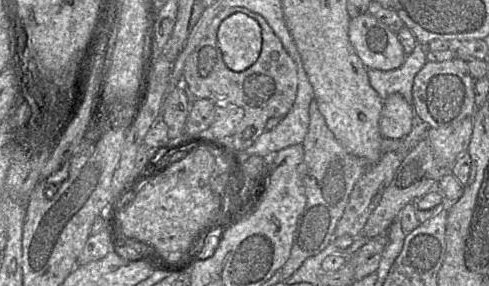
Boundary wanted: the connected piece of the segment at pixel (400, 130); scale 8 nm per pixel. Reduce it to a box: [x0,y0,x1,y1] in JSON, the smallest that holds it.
[379,93,415,139]

